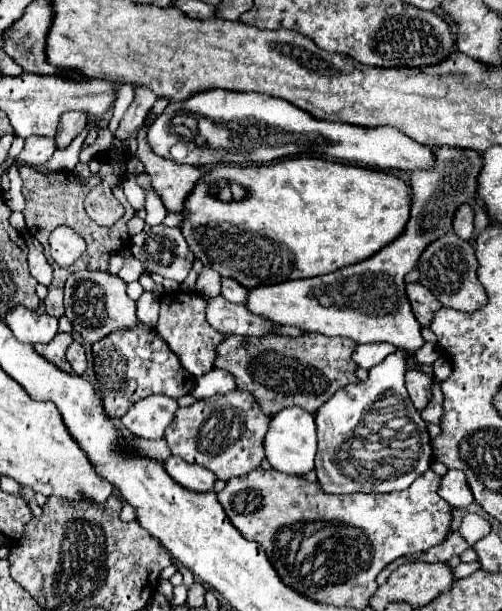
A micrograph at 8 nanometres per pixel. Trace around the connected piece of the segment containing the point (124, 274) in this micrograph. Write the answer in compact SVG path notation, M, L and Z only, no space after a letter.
M124 247L124 249L120 249L118 253L124 257L124 265L122 265L122 269L118 271L118 277L120 277L122 281L126 281L126 283L136 281L136 279L144 273L142 261L138 261L138 259L134 257L134 253L130 251L130 247Z

